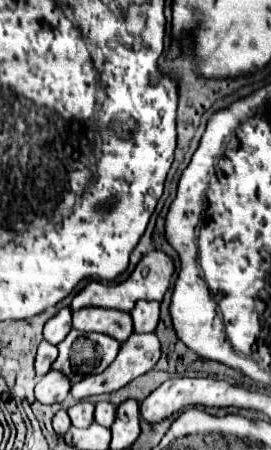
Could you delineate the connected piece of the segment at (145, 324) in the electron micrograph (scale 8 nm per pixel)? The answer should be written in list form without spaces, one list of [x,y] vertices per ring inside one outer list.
[[[141,300],[131,310],[131,316],[133,316],[133,324],[135,324],[135,332],[137,334],[155,332],[157,322],[159,322],[159,302]]]

